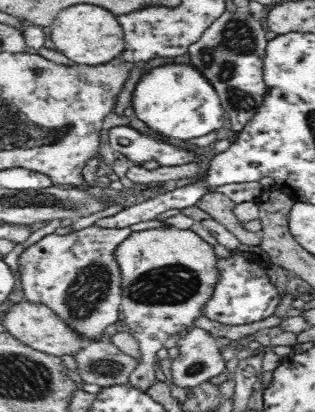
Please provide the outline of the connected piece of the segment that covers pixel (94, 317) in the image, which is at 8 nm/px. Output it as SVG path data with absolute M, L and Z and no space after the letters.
M88 226L74 230L67 235L55 232L46 235L40 241L28 245L18 255L20 285L24 293L24 301L41 303L52 310L74 335L90 342L104 340L102 334L108 325L121 324L121 281L120 268L114 262L113 249L130 233L129 228L102 229Z

